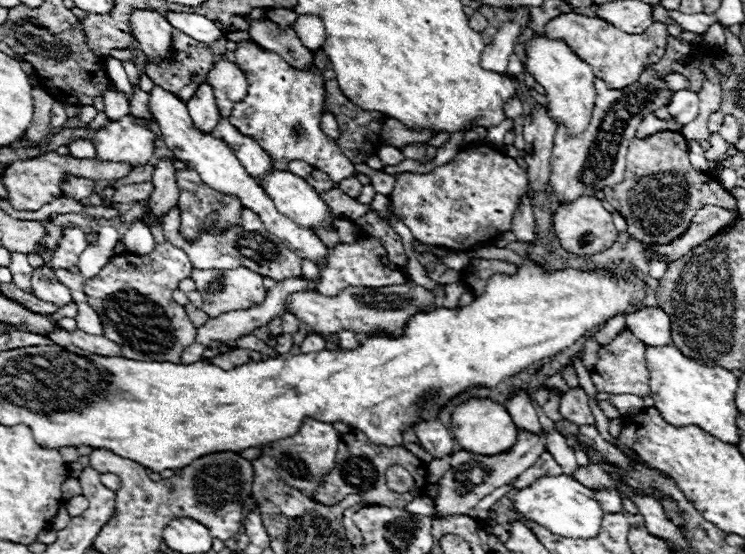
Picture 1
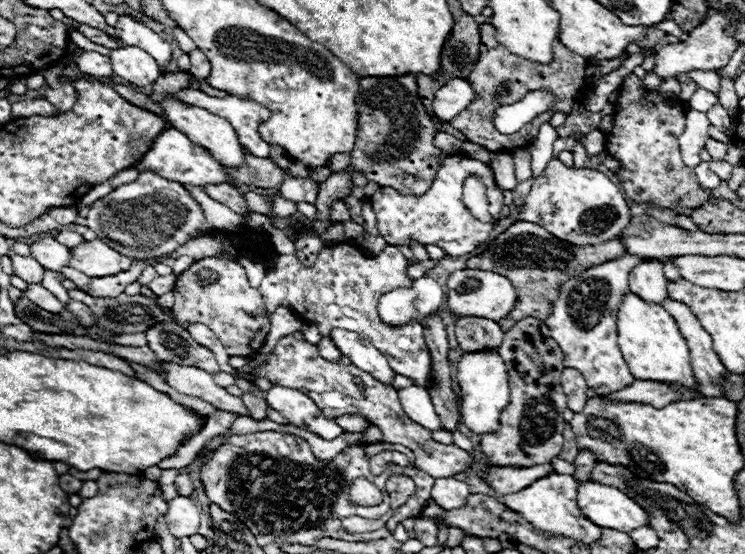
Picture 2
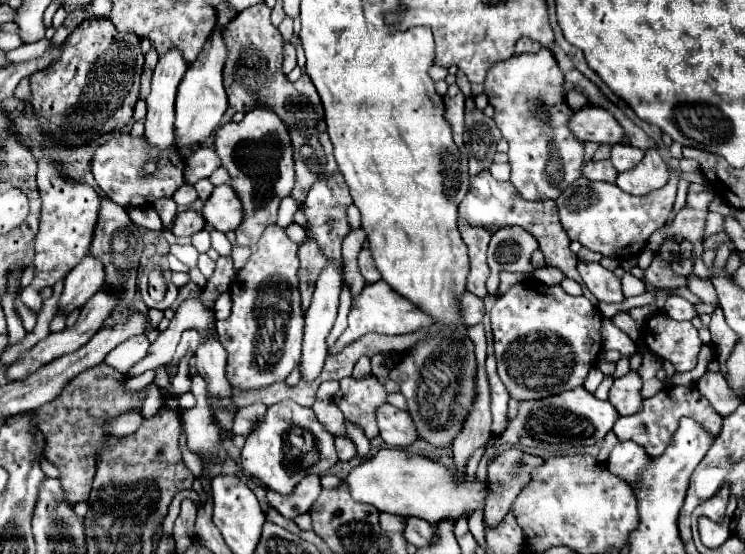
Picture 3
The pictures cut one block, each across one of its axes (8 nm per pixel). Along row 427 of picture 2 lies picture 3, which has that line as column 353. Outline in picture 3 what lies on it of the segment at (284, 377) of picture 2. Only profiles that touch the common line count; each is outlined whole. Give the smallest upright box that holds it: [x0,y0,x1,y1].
[334,376,386,438]

